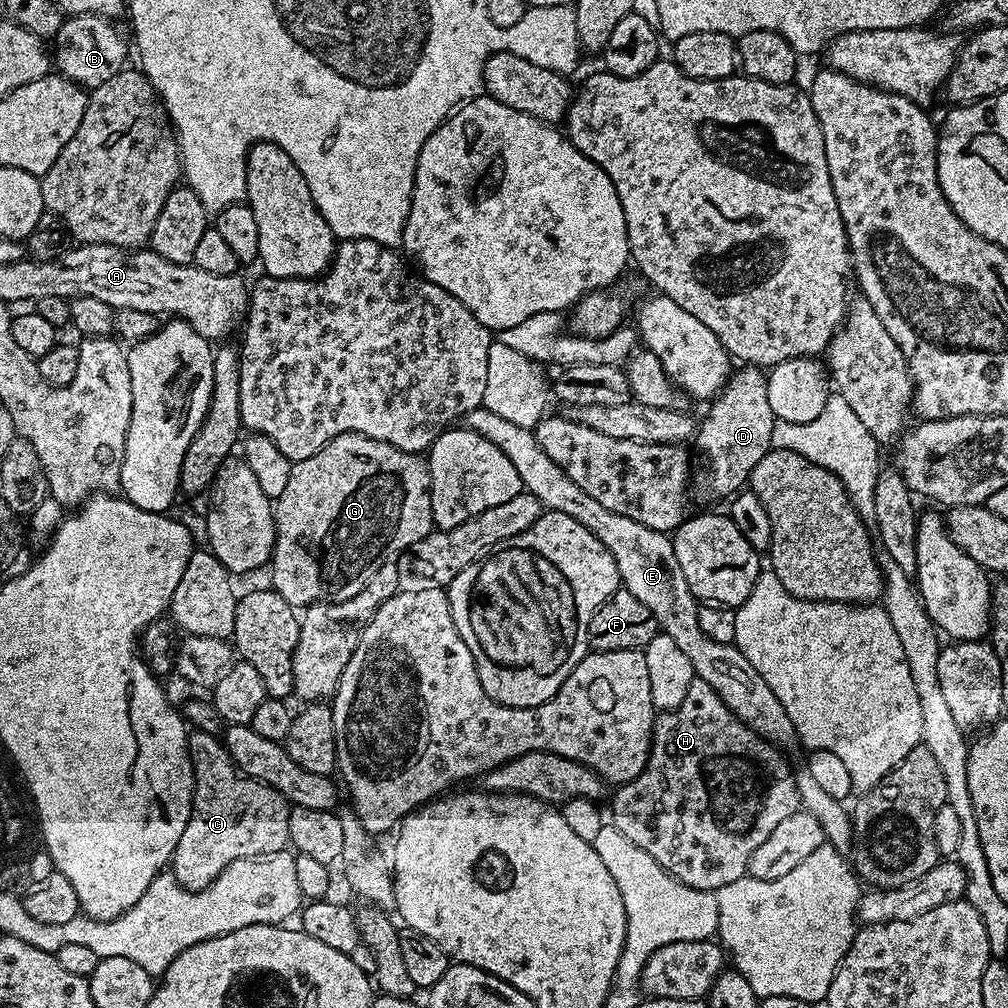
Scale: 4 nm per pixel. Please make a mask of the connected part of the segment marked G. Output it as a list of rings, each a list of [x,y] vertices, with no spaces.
[[[347,432],[338,438],[334,438],[318,454],[314,454],[305,460],[298,460],[292,464],[292,473],[286,484],[286,490],[282,491],[279,499],[274,504],[276,517],[276,544],[272,548],[270,569],[272,568],[271,587],[286,602],[297,610],[303,610],[310,604],[337,604],[346,602],[346,598],[354,598],[384,569],[385,564],[401,554],[407,553],[422,538],[426,538],[434,531],[432,522],[432,487],[430,486],[430,474],[427,463],[417,453],[398,450],[386,442],[378,442],[374,438],[359,436],[356,432]]]

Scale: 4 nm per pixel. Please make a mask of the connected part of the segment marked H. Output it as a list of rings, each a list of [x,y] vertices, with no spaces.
[[[693,678],[690,682],[690,690],[686,690],[686,698],[682,698],[682,706],[673,708],[671,712],[660,712],[655,717],[652,726],[652,749],[646,766],[642,774],[638,774],[638,778],[619,785],[613,791],[616,793],[612,796],[610,823],[618,830],[622,830],[622,834],[626,834],[626,838],[630,838],[634,846],[642,846],[642,850],[646,850],[646,854],[650,854],[650,858],[654,858],[654,862],[658,862],[658,866],[665,868],[678,882],[698,890],[715,892],[717,888],[726,886],[730,882],[738,882],[743,878],[748,870],[750,854],[754,854],[754,850],[758,850],[758,846],[762,846],[762,842],[770,838],[771,832],[785,818],[790,818],[790,814],[801,811],[796,774],[793,765],[788,765],[787,759],[789,760],[789,757],[781,749],[776,748],[770,741],[762,739],[758,733],[744,725],[729,710],[726,702],[722,702],[722,698],[718,698],[718,694],[714,694],[714,690],[706,686],[706,682]]]

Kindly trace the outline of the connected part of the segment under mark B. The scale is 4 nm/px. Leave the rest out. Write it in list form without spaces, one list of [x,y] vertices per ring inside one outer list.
[[[68,16],[54,41],[55,71],[88,90],[102,86],[102,82],[110,82],[114,74],[124,71],[124,59],[128,56],[128,48],[130,52],[130,44],[124,41],[123,34],[112,24],[115,23],[106,16]]]

